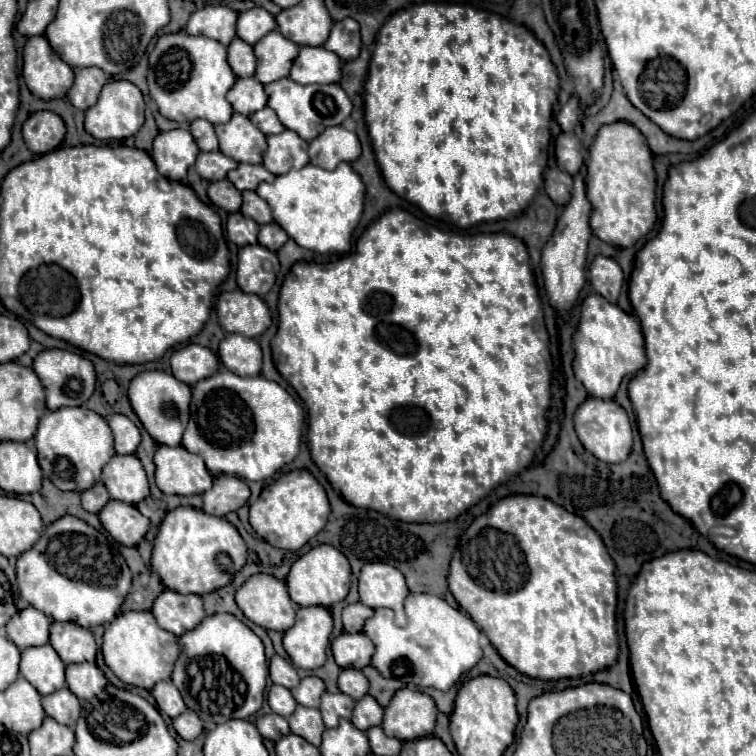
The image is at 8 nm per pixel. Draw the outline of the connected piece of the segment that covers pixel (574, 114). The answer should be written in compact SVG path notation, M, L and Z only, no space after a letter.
M572 96L566 106L562 106L562 110L558 112L558 124L564 132L572 132L576 126L578 126L578 110L580 110L580 104L578 104L578 98Z

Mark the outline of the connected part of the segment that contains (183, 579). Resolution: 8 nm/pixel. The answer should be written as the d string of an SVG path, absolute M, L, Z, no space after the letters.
M180 506L166 514L152 550L152 568L162 584L182 594L202 596L230 584L244 562L246 542L238 530L226 518L210 516L204 510L190 506Z

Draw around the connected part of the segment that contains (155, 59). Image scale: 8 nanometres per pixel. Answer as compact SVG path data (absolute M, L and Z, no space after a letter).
M186 32L162 34L148 56L148 64L150 96L164 118L176 122L206 118L212 124L230 120L234 110L226 100L226 92L234 84L236 76L226 60L226 46L206 36L190 36Z

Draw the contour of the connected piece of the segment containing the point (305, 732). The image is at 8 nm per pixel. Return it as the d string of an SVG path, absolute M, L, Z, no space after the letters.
M298 706L292 716L288 716L288 724L292 734L302 736L314 746L320 746L322 742L322 732L324 732L324 720L320 710L308 708L308 706Z

